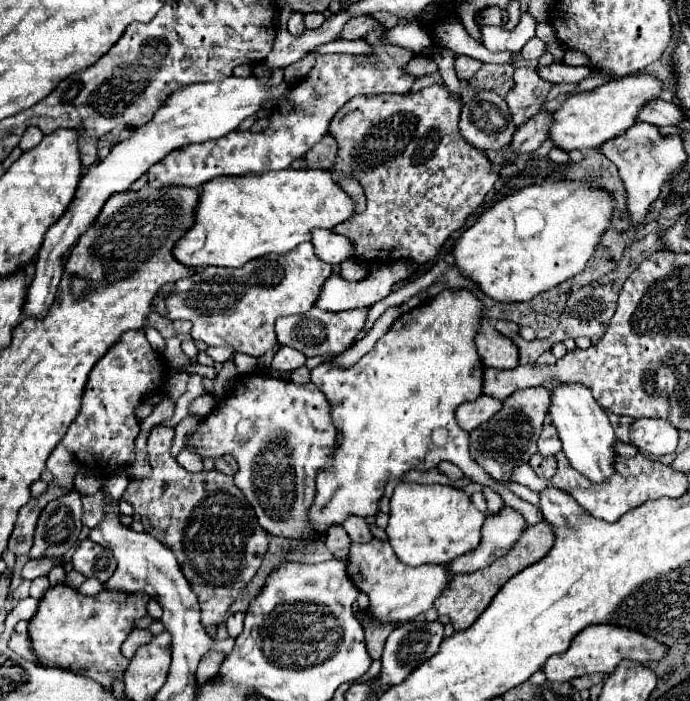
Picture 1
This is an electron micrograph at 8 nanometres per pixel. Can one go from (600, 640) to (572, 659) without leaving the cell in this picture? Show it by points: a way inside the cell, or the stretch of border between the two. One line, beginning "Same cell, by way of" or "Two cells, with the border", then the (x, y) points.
Same cell, by way of (585, 645)

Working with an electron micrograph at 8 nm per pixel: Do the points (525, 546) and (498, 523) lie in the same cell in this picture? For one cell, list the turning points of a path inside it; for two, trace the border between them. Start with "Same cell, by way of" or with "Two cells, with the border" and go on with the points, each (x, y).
Two cells, with the border (450, 577), (457, 574), (473, 574), (473, 572), (478, 572), (490, 566), (495, 560), (507, 554), (528, 525)

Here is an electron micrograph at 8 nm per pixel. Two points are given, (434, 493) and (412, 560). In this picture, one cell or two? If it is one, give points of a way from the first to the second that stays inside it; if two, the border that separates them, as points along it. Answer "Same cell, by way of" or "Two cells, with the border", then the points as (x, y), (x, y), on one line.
Same cell, by way of (446, 522), (433, 550)

